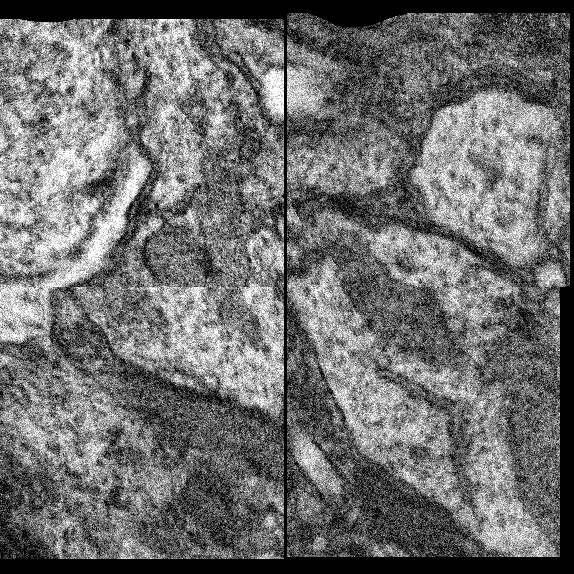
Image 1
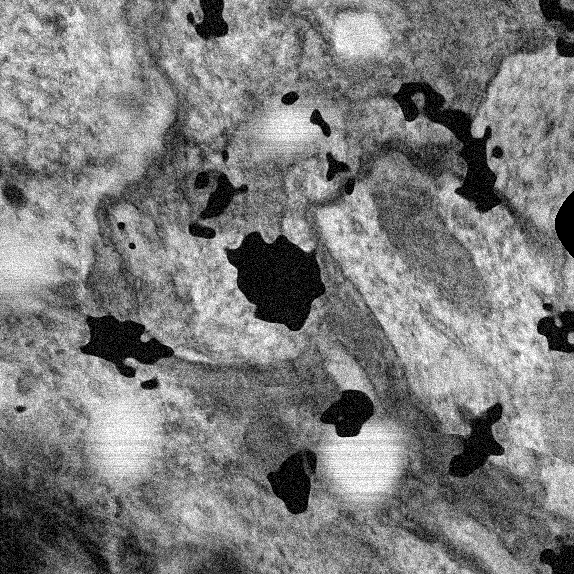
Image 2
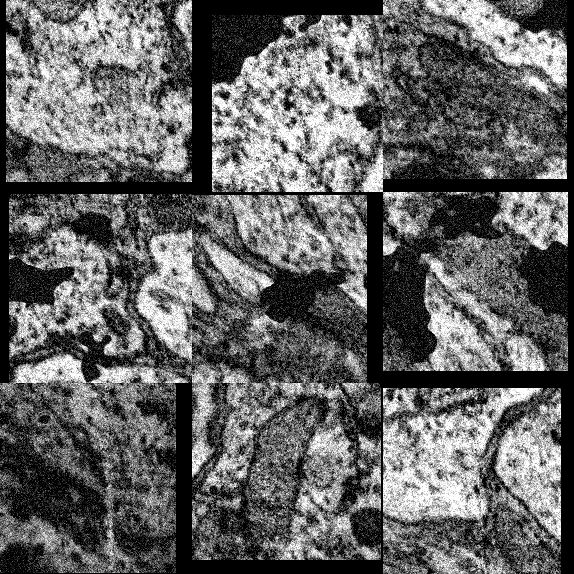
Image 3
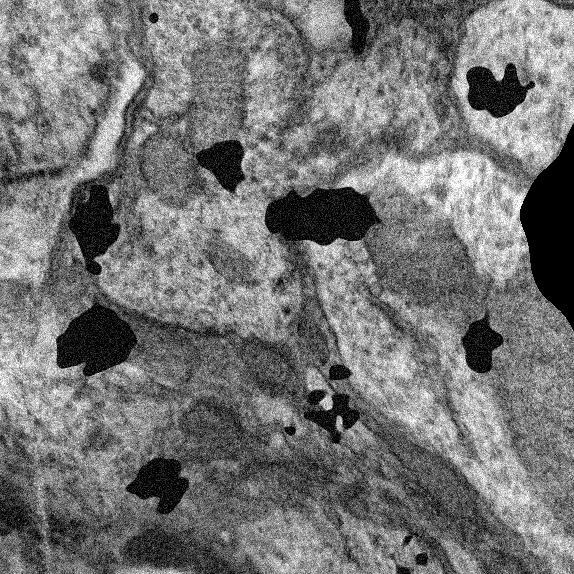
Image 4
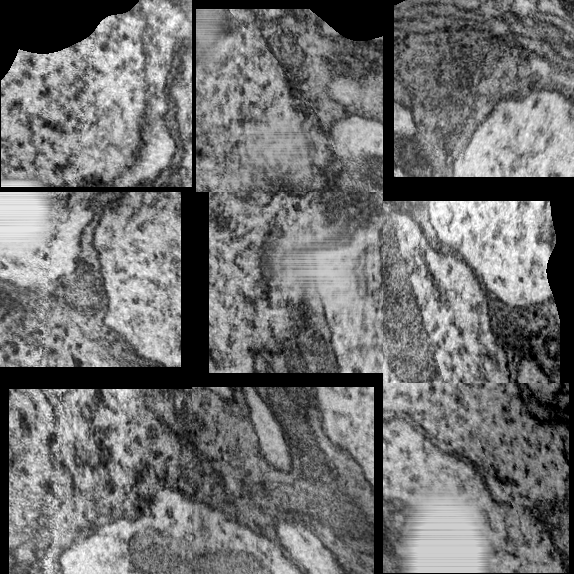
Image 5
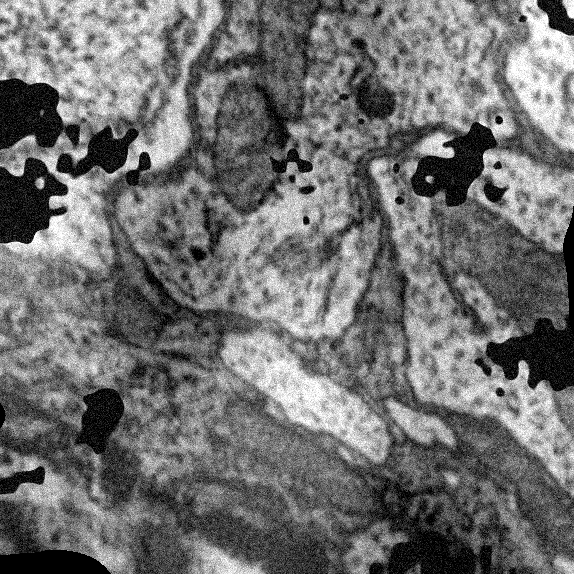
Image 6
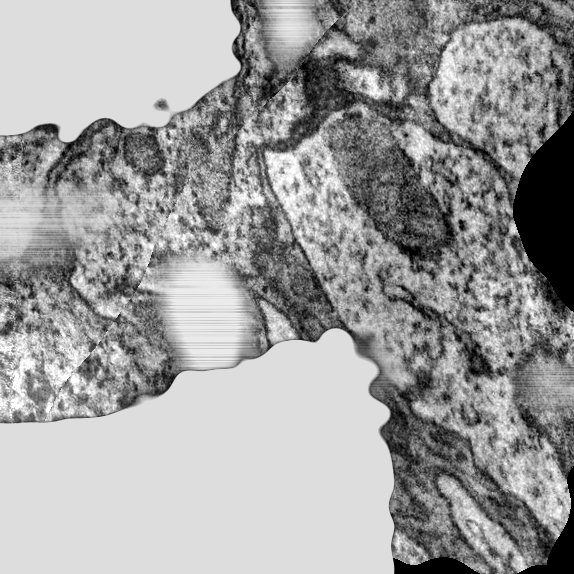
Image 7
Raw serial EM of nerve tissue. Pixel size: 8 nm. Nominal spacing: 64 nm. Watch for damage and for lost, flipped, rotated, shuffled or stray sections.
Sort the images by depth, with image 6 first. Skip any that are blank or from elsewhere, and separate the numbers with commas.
6, 3, 4, 1, 2, 7, 5

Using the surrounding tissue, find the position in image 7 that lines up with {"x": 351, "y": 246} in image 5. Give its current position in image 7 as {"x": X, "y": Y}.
{"x": 295, "y": 143}

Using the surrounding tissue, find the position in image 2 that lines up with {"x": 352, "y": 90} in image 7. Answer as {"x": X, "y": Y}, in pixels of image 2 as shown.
{"x": 392, "y": 131}

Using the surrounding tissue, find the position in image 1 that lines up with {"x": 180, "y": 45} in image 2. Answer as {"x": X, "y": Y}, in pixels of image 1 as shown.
{"x": 157, "y": 112}

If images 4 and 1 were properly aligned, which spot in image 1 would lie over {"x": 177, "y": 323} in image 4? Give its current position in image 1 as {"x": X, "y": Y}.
{"x": 184, "y": 384}

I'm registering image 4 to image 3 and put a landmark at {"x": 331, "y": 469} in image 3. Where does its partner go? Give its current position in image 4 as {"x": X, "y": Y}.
{"x": 281, "y": 87}

